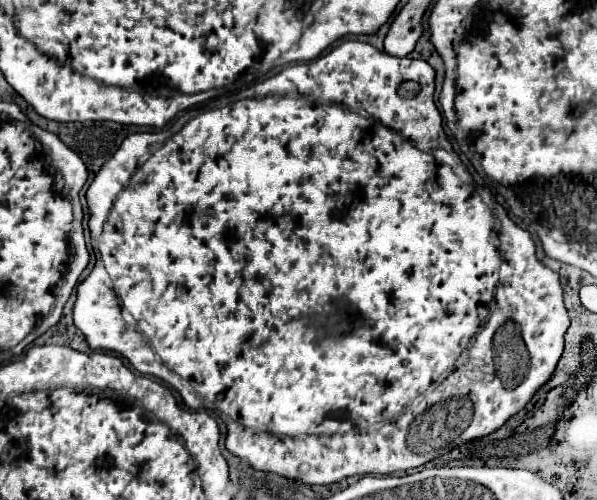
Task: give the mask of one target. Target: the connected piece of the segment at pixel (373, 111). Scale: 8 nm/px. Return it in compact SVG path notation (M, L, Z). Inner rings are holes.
M346 40L346 42L342 42L342 44L340 44L340 46L336 46L336 48L332 48L332 50L330 50L330 52L328 52L328 54L324 54L324 56L320 56L320 58L316 58L316 60L312 60L312 62L308 62L308 64L294 64L294 66L288 66L288 68L284 68L284 70L282 70L282 72L280 72L280 74L276 74L276 76L274 76L274 78L270 78L270 80L266 80L266 82L262 82L262 84L256 84L256 85L252 85L252 86L250 86L250 87L249 87L249 88L247 88L247 89L244 89L244 90L242 90L242 91L240 91L240 92L239 92L239 93L237 93L237 94L234 94L234 95L233 95L233 96L232 96L232 100L231 100L231 96L222 96L222 97L219 97L219 98L217 98L217 99L216 99L216 101L219 101L219 102L218 102L218 103L219 103L219 104L218 104L218 105L216 105L216 106L215 106L215 107L210 107L210 110L208 110L208 109L206 109L206 107L205 107L205 108L204 108L204 109L201 109L201 110L200 110L200 114L199 114L199 113L198 113L198 116L194 116L194 118L192 118L192 120L188 120L188 122L186 122L186 124L184 124L184 126L182 126L182 130L180 130L180 132L178 132L178 134L174 134L174 136L173 136L173 137L172 137L172 138L170 138L170 132L168 132L168 130L162 130L162 132L140 132L140 134L130 134L130 136L126 136L126 140L124 140L124 142L122 142L122 146L120 146L120 148L118 148L118 152L116 152L116 154L114 154L114 156L112 156L112 158L110 158L110 160L108 160L108 162L106 162L106 164L104 164L104 166L102 166L102 170L100 170L100 172L98 172L98 174L96 174L96 178L94 178L94 182L92 182L92 184L90 184L90 188L88 188L88 192L86 192L86 198L88 198L88 208L90 208L90 214L92 214L92 216L90 216L90 222L88 222L88 226L90 226L90 234L91 234L91 237L92 237L92 238L91 238L91 244L92 244L92 246L93 246L93 248L94 248L94 252L95 252L95 255L96 255L96 264L95 264L95 266L94 266L94 268L93 268L93 270L92 270L92 272L91 272L91 273L90 273L90 274L89 274L89 276L88 276L88 277L87 277L87 278L86 278L86 279L85 279L85 280L84 280L84 281L83 281L83 282L82 282L82 283L80 283L80 284L79 284L79 286L78 286L78 288L77 288L77 299L76 299L76 304L74 304L74 308L73 308L73 321L74 321L74 324L76 324L76 328L78 328L78 330L80 330L80 332L82 332L82 334L84 334L84 336L86 336L86 340L88 340L88 344L90 344L90 348L100 348L100 350L110 350L110 352L116 352L116 354L120 354L120 356L122 356L122 358L126 358L126 360L128 360L128 362L130 362L130 364L132 364L132 366L134 366L134 368L136 368L136 370L138 370L138 372L140 372L140 374L148 374L148 376L156 376L156 378L160 378L160 380L162 380L162 382L166 382L166 384L170 384L170 386L172 386L172 388L176 388L176 390L178 390L178 394L180 394L180 396L182 396L182 402L184 402L184 404L186 404L186 406L188 406L188 408L189 408L189 409L191 409L191 410L199 410L199 409L201 409L201 408L204 408L204 409L206 409L206 410L212 410L212 411L214 411L214 413L215 413L215 414L216 414L216 415L217 415L217 416L226 416L226 418L228 418L228 420L230 420L230 424L228 424L228 426L226 426L226 430L228 430L228 432L226 432L226 448L228 448L228 450L230 450L230 452L232 452L232 454L234 454L234 456L238 456L238 458L242 458L242 460L244 460L244 462L248 462L248 464L250 464L250 466L254 466L254 468L256 468L256 470L262 470L262 472L276 472L276 474L282 474L282 476L286 476L286 478L292 478L292 480L302 480L302 482L306 482L306 484L332 484L332 482L340 482L340 480L342 480L342 478L346 478L346 476L354 476L354 474L392 474L392 472L402 472L402 470L408 470L408 468L416 468L416 466L422 466L422 464L424 464L424 462L428 462L428 460L432 460L432 458L436 458L436 456L440 456L440 454L442 454L442 452L446 452L446 450L450 450L450 448L454 448L454 446L458 446L458 444L462 444L462 442L470 442L470 440L476 440L476 438L484 438L484 436L488 436L488 434L492 434L492 432L494 432L494 430L498 430L498 428L500 428L500 426L502 426L502 424L504 424L504 422L506 422L506 420L508 420L508 418L510 418L510 416L514 416L514 414L516 414L516 412L518 412L518 410L522 410L522 408L524 408L524 406L526 406L526 402L528 402L528 400L530 400L530 398L532 398L532 396L534 396L534 392L536 392L536 390L538 390L538 388L540 388L540 386L542 386L542 384L544 384L544 382L546 382L546 380L548 380L548 378L550 378L550 374L552 374L552 372L554 372L554 368L556 368L556 362L558 362L558 360L560 360L560 357L561 357L561 356L562 356L562 350L564 350L564 332L566 332L566 330L568 330L568 326L570 326L570 320L568 320L568 312L566 312L566 307L565 307L565 304L564 304L564 297L563 297L563 289L562 289L562 286L560 286L560 282L558 282L558 274L556 274L556 272L552 272L552 270L550 270L550 268L546 268L546 266L544 266L544 264L540 264L540 262L538 262L538 260L536 260L536 256L534 256L534 242L532 242L532 236L530 236L530 234L528 234L528 232L526 232L526 230L522 230L522 228L520 228L520 226L516 226L516 224L514 224L514 222L512 222L512 220L510 220L510 217L509 217L509 215L508 215L508 212L507 212L507 211L506 211L506 210L505 210L505 209L504 209L504 207L503 207L503 206L501 206L501 205L500 205L500 204L499 204L499 203L498 203L498 202L497 202L497 201L496 201L496 199L495 199L495 196L494 196L494 195L493 195L493 194L492 194L492 193L491 193L491 191L489 191L489 190L490 190L490 189L489 189L489 188L487 188L487 187L485 187L485 186L480 186L480 185L477 185L477 184L475 184L475 183L474 183L474 181L473 181L473 178L472 178L472 179L471 179L471 176L470 176L470 177L469 177L469 178L468 178L468 179L467 179L467 176L468 176L468 173L467 173L467 174L461 174L461 172L468 172L468 170L467 170L467 169L466 169L466 167L465 167L465 166L464 166L464 165L463 165L463 164L462 164L462 162L461 162L461 160L460 160L460 159L459 159L459 158L458 158L458 155L457 155L457 154L456 154L456 153L455 153L455 152L454 152L454 150L452 150L452 149L453 149L453 148L452 148L452 146L451 146L451 143L450 143L450 141L449 141L449 139L448 139L448 138L447 138L447 136L444 136L444 130L442 130L442 116L440 116L440 112L438 112L438 108L436 108L436 104L434 104L434 68L432 68L432 66L430 66L430 64L428 64L428 62L424 62L424 60L410 60L410 58L394 58L394 56L390 56L390 54L386 54L386 52L380 52L380 50L376 50L376 48L374 48L374 46L370 46L370 44L364 44L364 42L356 42L356 40ZM212 126L214 126L214 128L220 128L220 138L216 138L216 136L208 136L208 128L212 128ZM99 239L100 239L100 240L102 240L102 261L97 261L97 259L99 259L99 256L100 256L100 252L99 252L99 250L98 250L98 244L99 244ZM498 246L500 246L500 253L501 253L501 259L502 259L502 264L501 264L501 266L500 266L500 270L499 270L499 274L500 274L500 277L501 277L501 282L500 282L500 284L498 284L498 285L497 285L497 292L496 292L496 296L494 296L494 298L495 298L495 301L496 301L496 308L495 308L495 309L494 309L494 310L493 310L493 311L492 311L492 312L491 312L491 313L490 313L490 315L489 315L489 318L488 318L488 322L486 322L486 324L482 324L482 322L484 322L484 318L486 318L486 316L488 316L488 310L486 310L486 308L488 308L488 302L490 302L490 300L492 300L492 294L494 294L494 286L496 286L496 278L498 278L498 274L496 274L496 272L498 272L498 258L500 258L500 254L498 254ZM508 320L510 320L510 322L514 322L514 324L516 324L516 330L518 330L518 332L520 332L520 338L522 338L522 342L524 342L524 348L526 348L526 352L528 352L528 356L530 356L530 362L528 362L528 374L526 374L526 352L524 352L524 350L520 350L520 352L518 352L518 350L516 350L516 362L512 362L512 358L510 358L510 360L506 360L506 362L504 362L504 364L502 364L502 366L500 366L500 368L498 368L498 372L496 372L496 366L494 366L494 354L496 354L496 348L494 348L494 334L496 334L496 330L500 330L500 328L502 328L502 326L504 326L504 324L506 324L506 322L508 322ZM462 352L464 352L464 362L462 362L462 366L460 366L460 368L450 368L450 372L448 372L448 374L446 374L446 376L442 376L442 379L441 379L441 377L440 377L440 378L439 378L439 379L437 379L437 380L436 380L436 378L438 378L438 376L440 376L440 374L442 374L442 372L444 372L444 370L446 370L446 368L448 368L448 366L452 366L452 364L454 364L454 362L456 362L456 358L458 358L458 356L460 356L460 354L462 354ZM274 438L304 438L304 440L294 440L294 442L282 442L282 440L274 440Z

